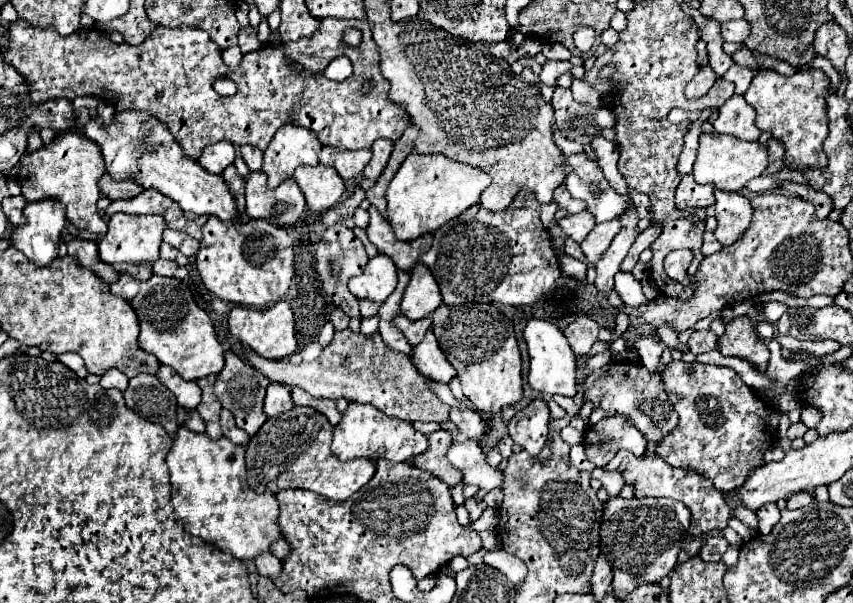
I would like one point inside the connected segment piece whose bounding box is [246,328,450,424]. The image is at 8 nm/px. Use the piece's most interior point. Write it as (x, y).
(362, 369)

